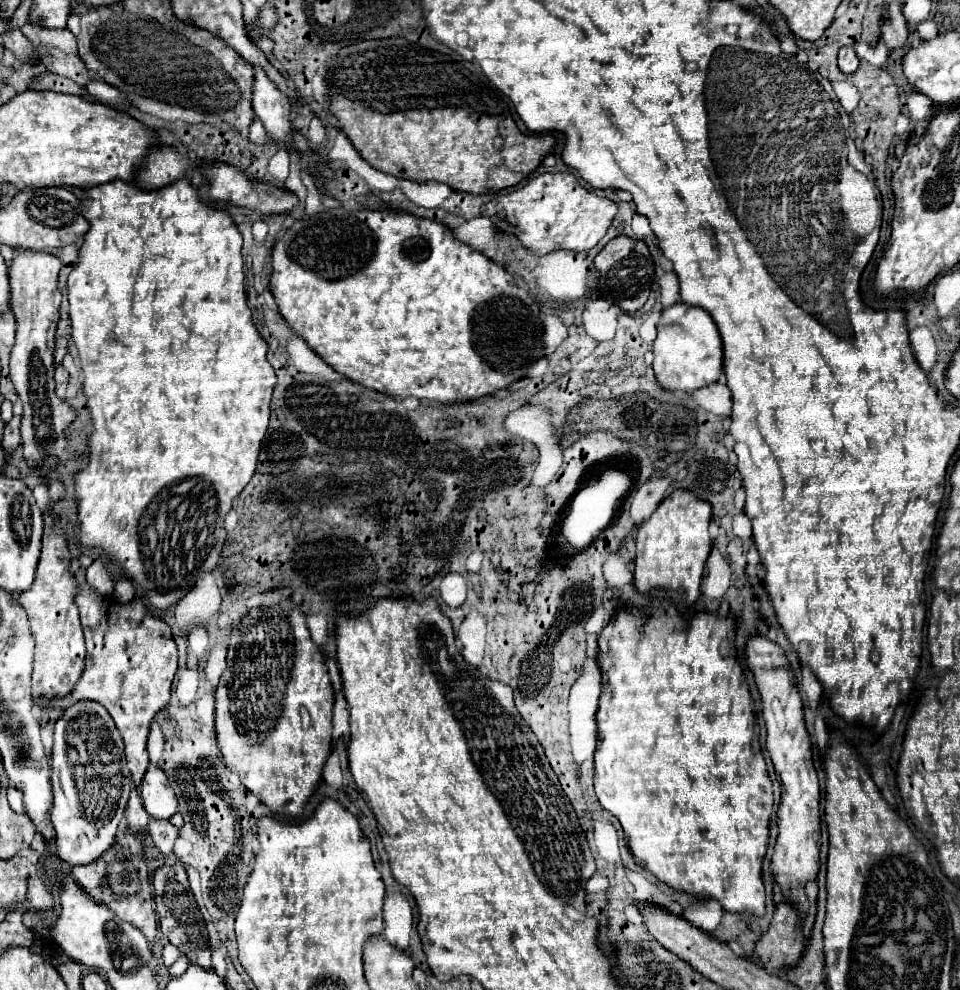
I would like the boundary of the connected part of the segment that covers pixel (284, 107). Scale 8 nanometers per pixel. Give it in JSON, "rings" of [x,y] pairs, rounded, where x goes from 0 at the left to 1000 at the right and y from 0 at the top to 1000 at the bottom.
{"rings":[[[272,68],[266,70],[266,84],[264,84],[264,112],[274,122],[278,136],[289,146],[297,146],[299,136],[303,132],[303,104],[299,96],[289,92],[286,84],[278,80],[278,74],[274,74]]]}

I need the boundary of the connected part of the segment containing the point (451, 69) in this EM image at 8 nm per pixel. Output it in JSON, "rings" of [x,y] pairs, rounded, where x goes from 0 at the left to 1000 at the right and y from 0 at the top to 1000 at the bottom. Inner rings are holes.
{"rings":[[[391,39],[391,41],[374,41],[368,43],[364,47],[353,49],[353,54],[347,58],[347,62],[343,64],[341,70],[341,88],[343,88],[343,112],[351,118],[355,132],[364,138],[364,142],[368,144],[368,148],[376,155],[376,159],[393,173],[416,179],[416,181],[428,181],[428,183],[457,183],[468,187],[474,193],[482,193],[482,195],[493,195],[493,197],[501,197],[501,195],[516,195],[528,189],[539,187],[541,183],[545,183],[547,179],[551,179],[559,167],[566,163],[566,159],[570,155],[574,155],[578,151],[578,140],[574,136],[557,136],[557,138],[549,138],[541,132],[539,124],[534,122],[532,114],[530,114],[530,100],[514,86],[511,82],[491,64],[486,62],[476,62],[464,54],[457,52],[449,52],[445,47],[439,47],[436,43],[428,43],[424,39]]]}

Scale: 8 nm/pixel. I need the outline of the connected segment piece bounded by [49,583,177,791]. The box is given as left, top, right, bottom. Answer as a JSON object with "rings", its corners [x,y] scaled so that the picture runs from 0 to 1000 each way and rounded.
{"rings":[[[82,589],[80,613],[91,652],[89,678],[78,696],[66,706],[55,706],[51,714],[70,716],[74,710],[82,708],[105,710],[118,724],[130,748],[132,773],[145,799],[147,787],[155,773],[155,761],[151,755],[155,732],[161,720],[176,710],[178,690],[184,678],[184,654],[178,633],[170,625],[159,623],[147,605],[122,615],[116,615],[116,607],[111,605],[86,605],[86,589]]]}

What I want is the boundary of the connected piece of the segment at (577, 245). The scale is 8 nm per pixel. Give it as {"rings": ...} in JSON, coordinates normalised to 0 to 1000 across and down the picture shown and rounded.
{"rings":[[[564,175],[543,191],[520,197],[501,209],[501,217],[509,219],[520,233],[536,237],[549,254],[561,258],[580,252],[611,254],[620,249],[641,215],[643,207],[639,203],[611,193],[597,175]]]}

